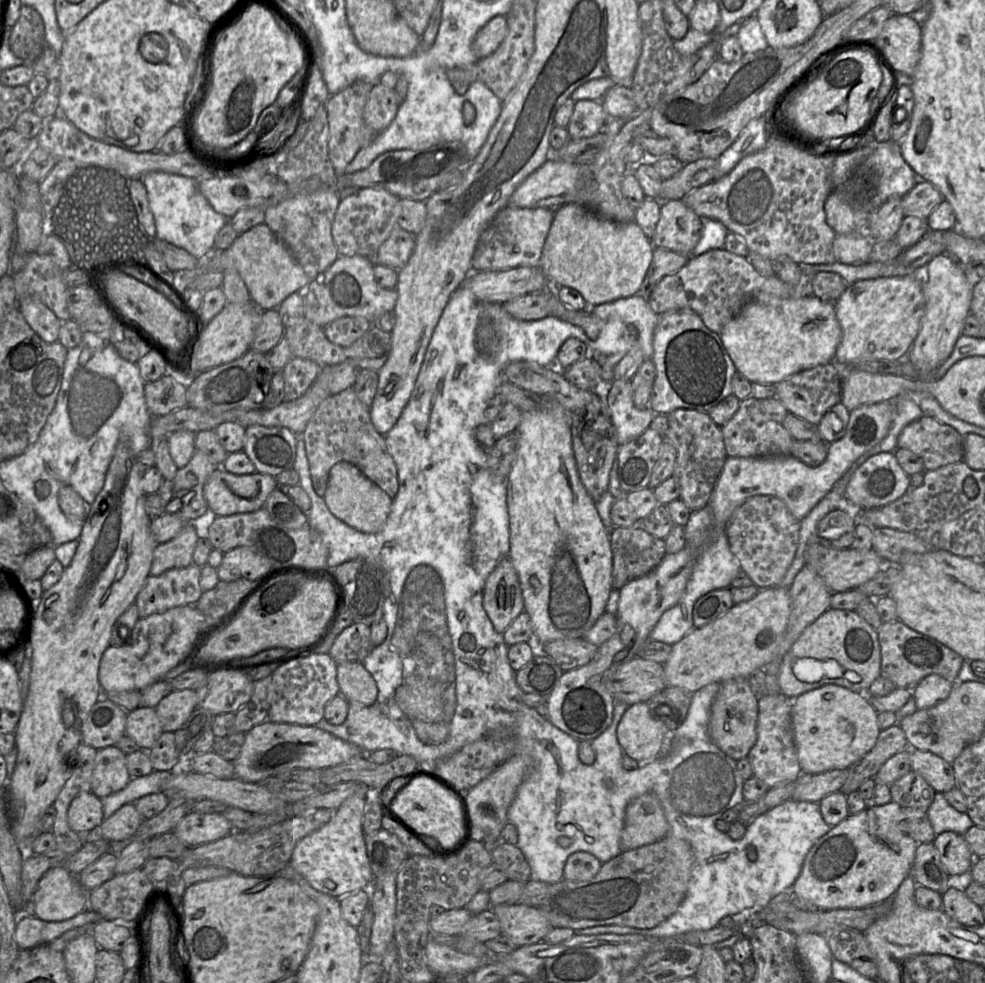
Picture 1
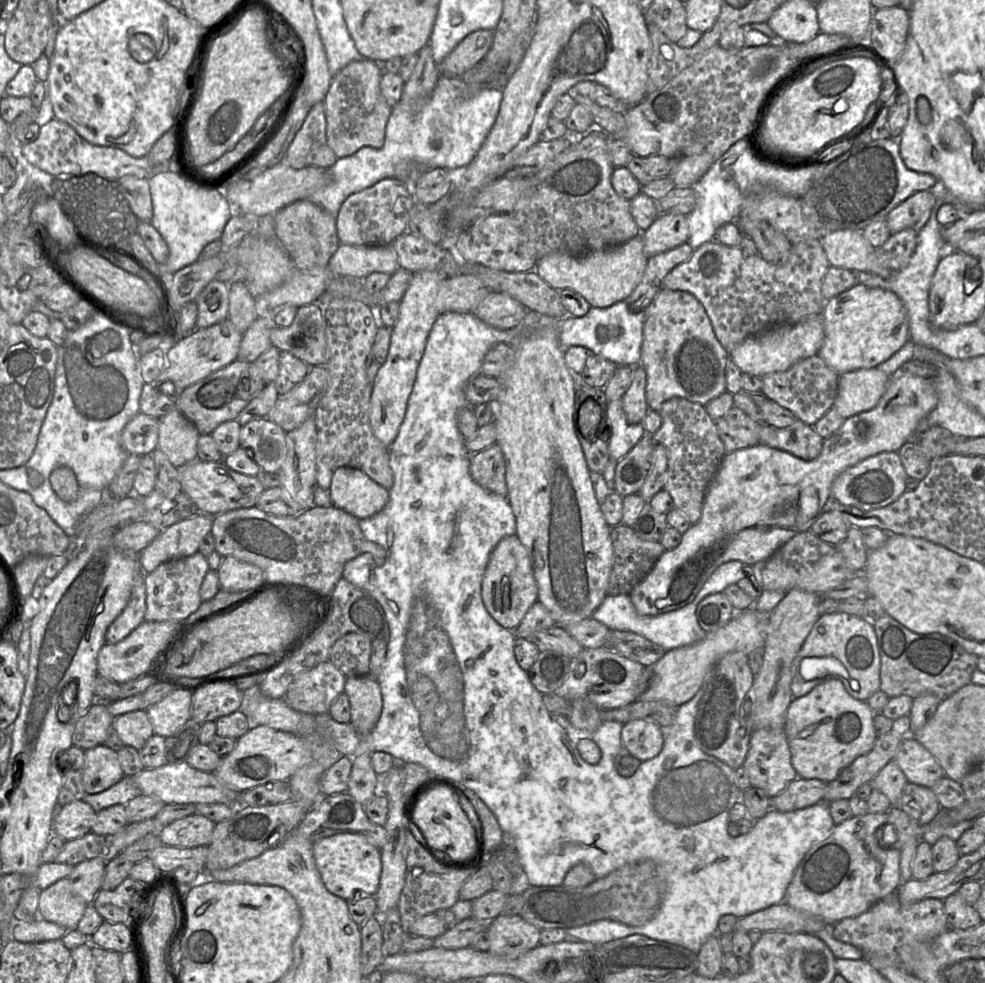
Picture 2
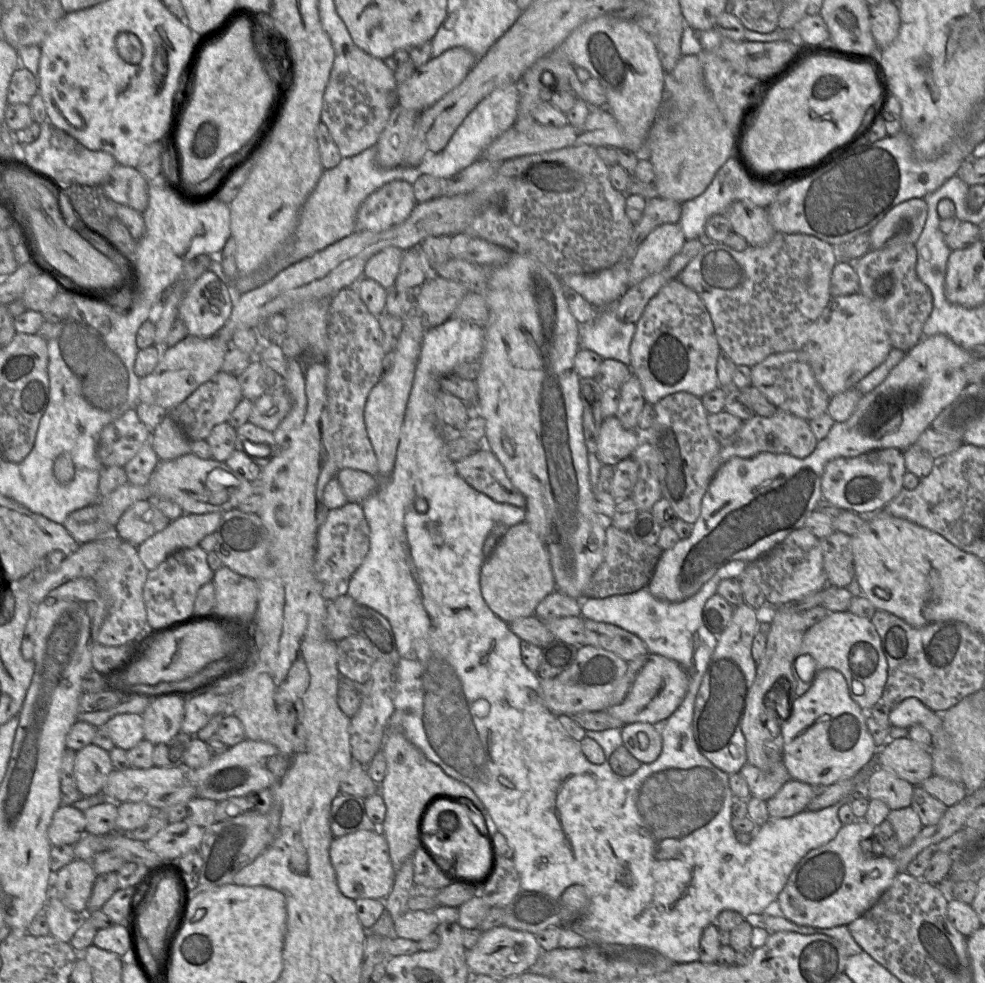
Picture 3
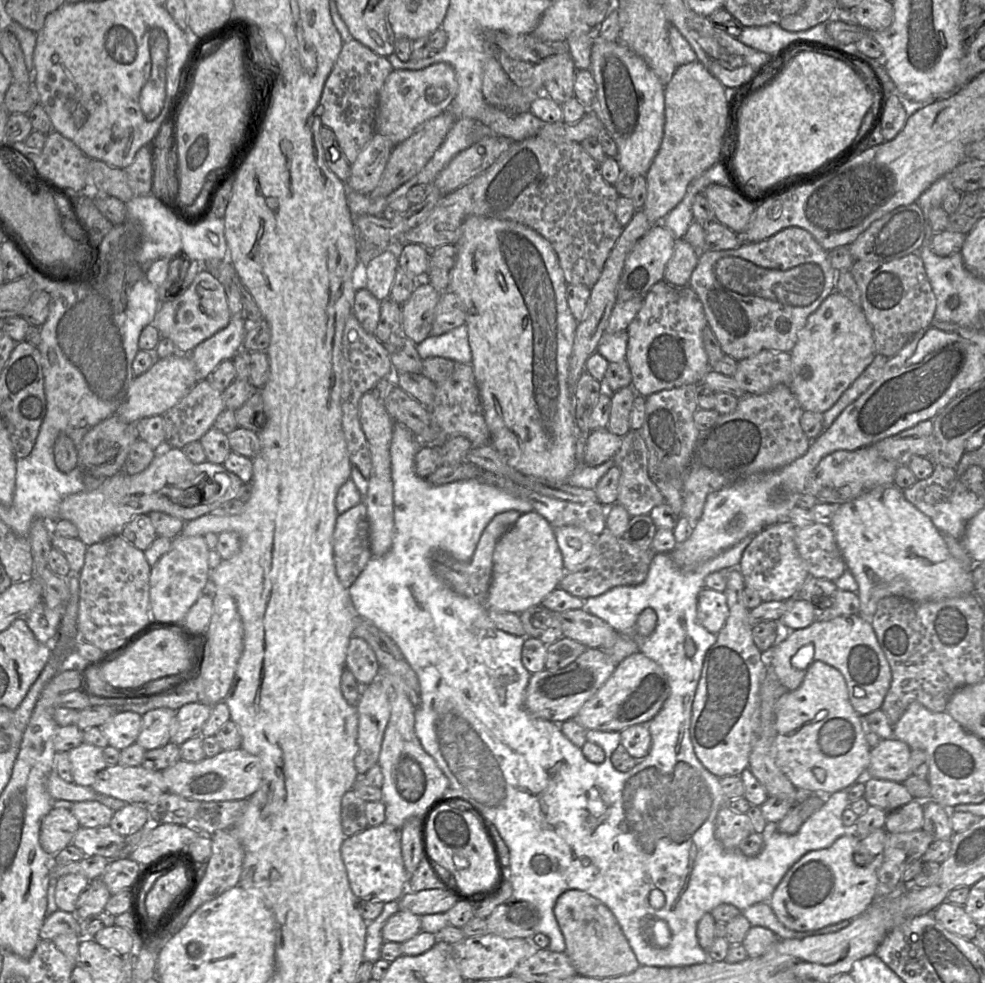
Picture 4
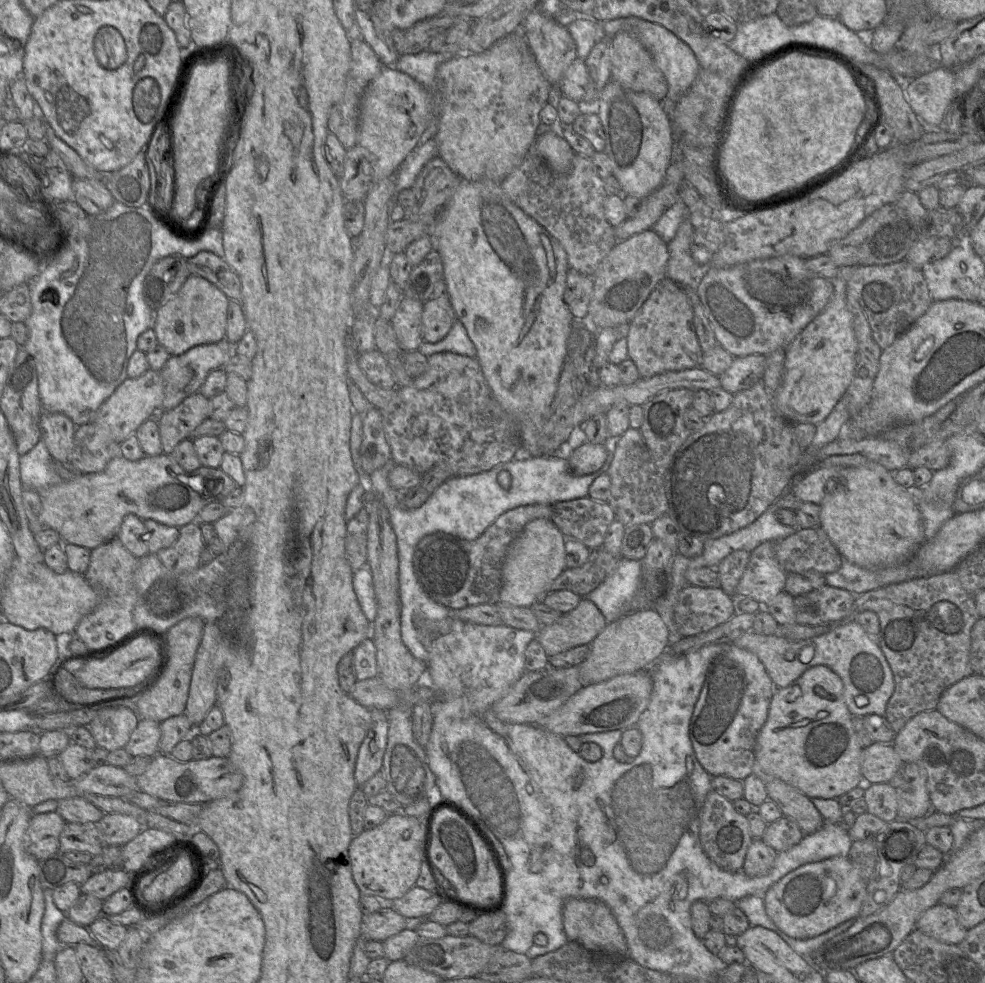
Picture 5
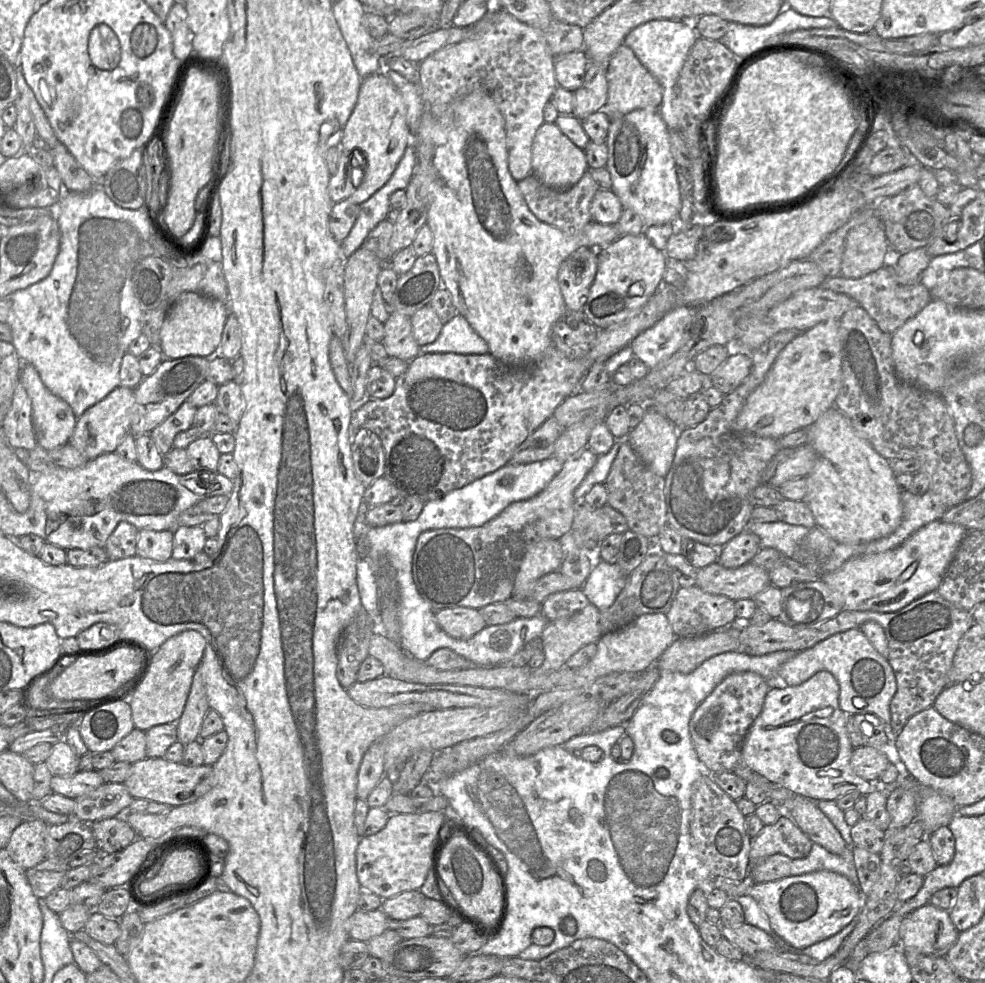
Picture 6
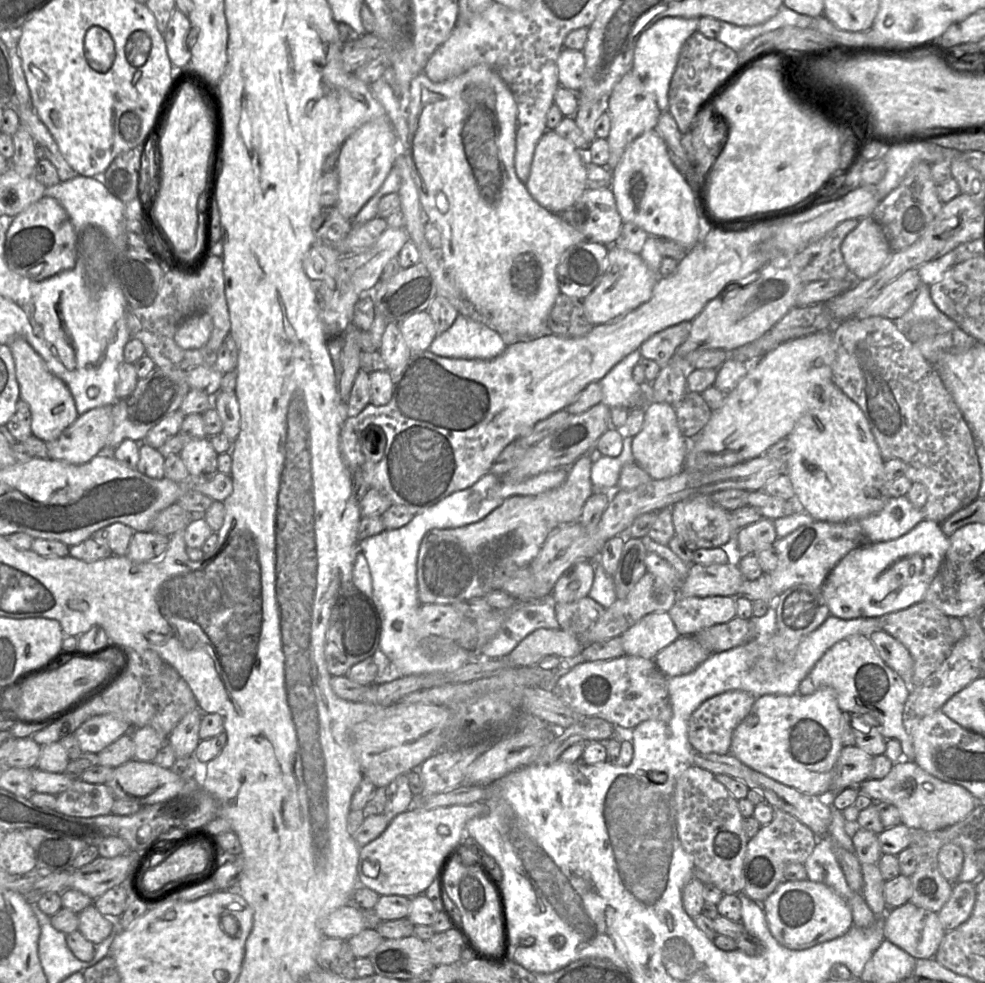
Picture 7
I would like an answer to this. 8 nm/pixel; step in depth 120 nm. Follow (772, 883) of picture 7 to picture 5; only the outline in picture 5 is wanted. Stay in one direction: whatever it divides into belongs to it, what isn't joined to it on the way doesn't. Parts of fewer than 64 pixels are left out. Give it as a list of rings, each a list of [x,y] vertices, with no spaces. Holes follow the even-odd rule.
[[[782,816],[767,825],[761,839],[776,852],[782,852],[797,845],[803,837],[804,833],[799,826],[790,818]]]

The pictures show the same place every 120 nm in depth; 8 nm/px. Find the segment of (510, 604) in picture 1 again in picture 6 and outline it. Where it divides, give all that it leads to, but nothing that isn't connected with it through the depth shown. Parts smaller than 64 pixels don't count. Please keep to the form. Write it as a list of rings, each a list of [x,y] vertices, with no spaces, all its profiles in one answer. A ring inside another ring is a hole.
[[[543,539],[530,543],[517,571],[511,597],[528,599],[537,580],[559,570],[564,550],[558,539]]]

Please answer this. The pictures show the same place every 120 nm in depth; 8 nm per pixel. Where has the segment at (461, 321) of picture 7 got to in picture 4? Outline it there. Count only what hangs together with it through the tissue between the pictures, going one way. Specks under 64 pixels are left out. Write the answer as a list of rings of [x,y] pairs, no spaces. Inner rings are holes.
[[[465,324],[438,336],[428,336],[416,346],[416,349],[422,360],[441,357],[456,363],[471,364],[472,361],[468,329]]]

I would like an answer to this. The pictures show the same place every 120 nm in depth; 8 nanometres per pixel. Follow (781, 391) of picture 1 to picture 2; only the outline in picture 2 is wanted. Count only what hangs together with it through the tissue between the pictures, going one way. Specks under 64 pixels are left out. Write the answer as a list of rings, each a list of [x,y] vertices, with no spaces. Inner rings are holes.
[[[819,356],[804,358],[789,369],[762,377],[762,393],[783,408],[793,412],[799,420],[813,426],[833,406],[840,375]]]

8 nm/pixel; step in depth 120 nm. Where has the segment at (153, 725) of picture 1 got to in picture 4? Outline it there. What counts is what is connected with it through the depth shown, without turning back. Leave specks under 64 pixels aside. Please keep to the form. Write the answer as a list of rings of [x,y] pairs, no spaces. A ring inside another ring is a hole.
[[[133,711],[117,712],[99,726],[110,746],[122,750],[135,743],[142,726],[142,715]]]

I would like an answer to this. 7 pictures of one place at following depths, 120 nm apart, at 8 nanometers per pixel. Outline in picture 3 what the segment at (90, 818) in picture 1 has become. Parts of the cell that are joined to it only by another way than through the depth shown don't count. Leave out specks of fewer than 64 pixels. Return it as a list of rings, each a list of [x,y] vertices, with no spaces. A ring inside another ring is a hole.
[[[61,805],[54,812],[47,836],[52,846],[74,845],[86,832],[84,812],[72,805]]]

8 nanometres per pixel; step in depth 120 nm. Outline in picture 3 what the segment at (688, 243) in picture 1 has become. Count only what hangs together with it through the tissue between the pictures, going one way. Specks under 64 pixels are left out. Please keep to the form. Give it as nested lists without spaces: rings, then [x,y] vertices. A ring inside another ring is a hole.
[[[666,223],[656,227],[639,245],[630,262],[629,286],[662,272],[681,251],[685,242],[685,235],[678,223]]]

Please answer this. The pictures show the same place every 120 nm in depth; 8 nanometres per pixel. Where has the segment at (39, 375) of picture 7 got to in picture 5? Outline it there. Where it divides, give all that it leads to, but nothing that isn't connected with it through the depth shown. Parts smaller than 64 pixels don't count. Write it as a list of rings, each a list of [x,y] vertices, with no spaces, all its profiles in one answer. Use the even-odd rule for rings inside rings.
[[[45,411],[40,419],[41,439],[53,459],[68,462],[77,426],[63,413]]]

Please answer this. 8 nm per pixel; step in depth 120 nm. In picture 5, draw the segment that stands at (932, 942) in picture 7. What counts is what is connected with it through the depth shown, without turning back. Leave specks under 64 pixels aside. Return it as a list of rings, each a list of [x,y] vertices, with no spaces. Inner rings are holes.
[[[940,903],[922,914],[915,928],[941,942],[956,945],[963,941],[968,931],[959,923],[955,908]]]

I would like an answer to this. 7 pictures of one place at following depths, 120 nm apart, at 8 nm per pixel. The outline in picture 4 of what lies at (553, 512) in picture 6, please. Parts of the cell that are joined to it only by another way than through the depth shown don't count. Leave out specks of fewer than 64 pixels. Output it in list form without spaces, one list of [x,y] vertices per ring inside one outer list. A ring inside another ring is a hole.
[[[607,428],[590,431],[585,448],[585,463],[597,466],[612,460],[622,443],[622,437]],[[515,510],[495,515],[483,530],[473,556],[469,561],[458,561],[444,550],[430,554],[430,565],[434,573],[457,594],[486,604],[493,571],[493,552],[498,540],[506,533],[522,514]]]

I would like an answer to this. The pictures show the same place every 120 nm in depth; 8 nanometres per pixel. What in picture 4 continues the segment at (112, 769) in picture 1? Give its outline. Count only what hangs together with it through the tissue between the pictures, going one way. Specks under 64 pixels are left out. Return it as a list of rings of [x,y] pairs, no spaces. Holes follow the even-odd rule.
[[[81,743],[69,751],[74,783],[92,786],[99,771],[108,766],[104,758],[103,748]]]

